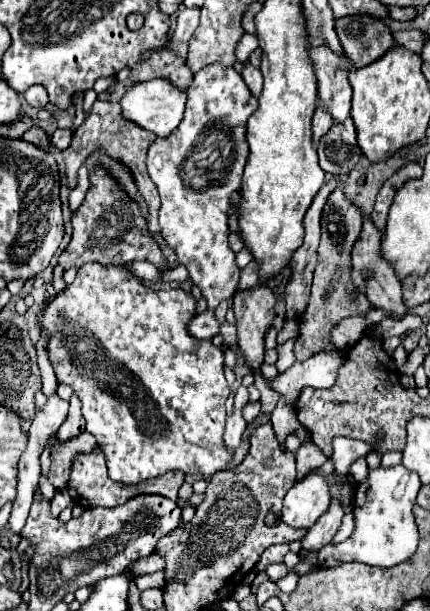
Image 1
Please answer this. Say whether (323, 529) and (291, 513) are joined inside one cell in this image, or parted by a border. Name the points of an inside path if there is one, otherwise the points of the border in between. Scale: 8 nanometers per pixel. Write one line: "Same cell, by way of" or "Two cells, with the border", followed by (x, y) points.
Two cells, with the border (306, 531), (312, 528), (312, 526), (314, 526), (314, 524), (316, 524), (316, 522), (330, 509), (331, 492), (329, 485)

